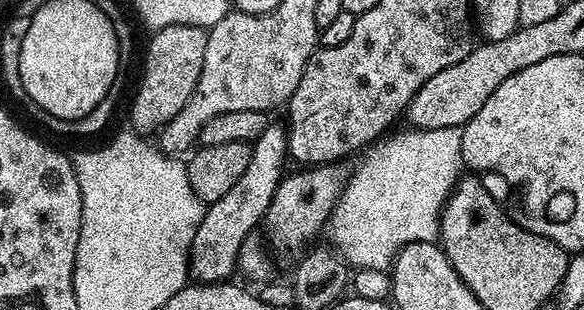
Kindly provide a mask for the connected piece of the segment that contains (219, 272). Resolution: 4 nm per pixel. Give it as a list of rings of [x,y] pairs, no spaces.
[[[268,122],[261,137],[251,144],[249,166],[233,184],[233,189],[229,189],[225,197],[206,204],[191,246],[189,275],[194,282],[221,283],[236,274],[241,245],[252,236],[254,231],[251,230],[262,224],[263,216],[273,201],[273,193],[277,193],[279,180],[285,174],[283,162],[288,162],[288,159],[286,126],[282,122]]]

